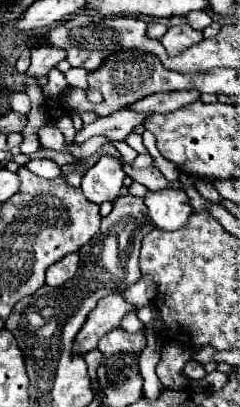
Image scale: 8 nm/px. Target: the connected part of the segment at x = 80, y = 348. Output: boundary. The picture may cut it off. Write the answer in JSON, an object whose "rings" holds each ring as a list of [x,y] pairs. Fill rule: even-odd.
{"rings":[[[111,294],[109,298],[101,298],[99,306],[95,306],[95,310],[91,310],[91,314],[87,316],[87,324],[83,324],[83,330],[79,330],[77,338],[75,338],[75,354],[85,356],[87,352],[97,348],[97,342],[103,334],[107,334],[111,328],[121,324],[121,318],[131,312],[137,310],[135,306],[123,302],[123,296]]]}

